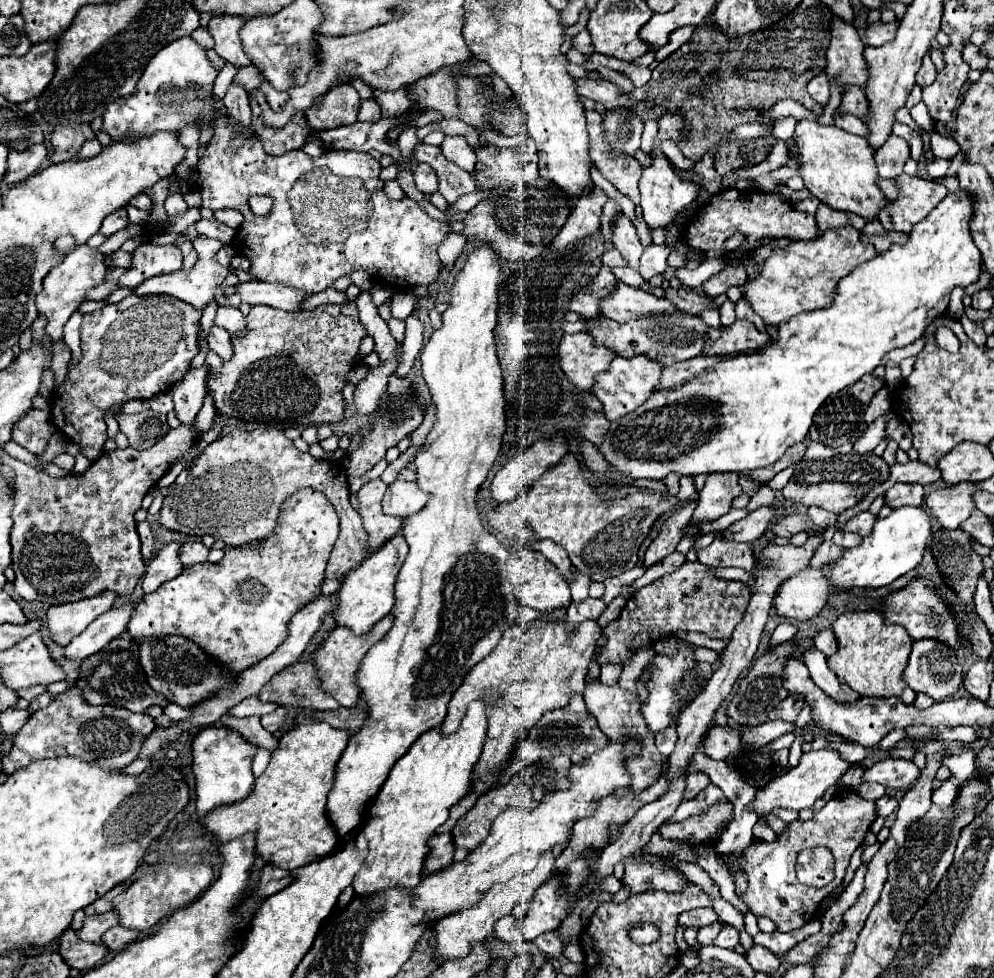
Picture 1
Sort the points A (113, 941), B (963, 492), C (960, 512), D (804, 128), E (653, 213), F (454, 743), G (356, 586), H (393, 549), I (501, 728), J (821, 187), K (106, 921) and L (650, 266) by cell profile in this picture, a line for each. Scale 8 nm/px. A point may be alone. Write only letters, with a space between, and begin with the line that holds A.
A
B C
D J
E
F
G H
I
K
L

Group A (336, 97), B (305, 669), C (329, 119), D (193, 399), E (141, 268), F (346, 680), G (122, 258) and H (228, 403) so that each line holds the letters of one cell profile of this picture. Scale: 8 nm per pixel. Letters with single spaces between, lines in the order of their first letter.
A C
B
D
E
F
G
H

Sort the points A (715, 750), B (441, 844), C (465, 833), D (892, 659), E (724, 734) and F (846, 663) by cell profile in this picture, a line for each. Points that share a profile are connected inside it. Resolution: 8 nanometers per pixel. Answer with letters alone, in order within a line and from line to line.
A E
B
C
D F

